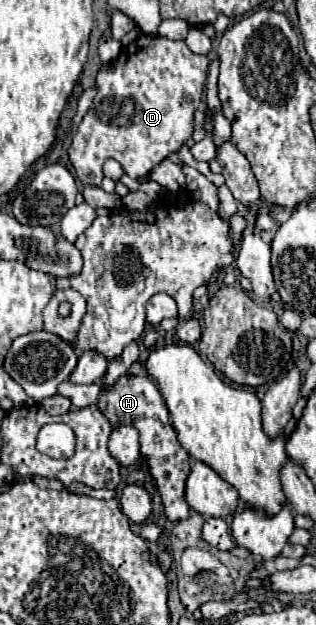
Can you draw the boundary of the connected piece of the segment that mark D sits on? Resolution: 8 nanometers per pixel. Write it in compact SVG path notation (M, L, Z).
M140 35L136 41L126 45L108 69L100 69L96 77L96 97L88 113L84 115L78 131L68 149L70 163L78 179L86 185L100 185L102 165L106 159L116 159L124 173L132 179L144 179L148 173L164 161L170 153L178 151L194 131L194 113L200 105L204 83L208 73L208 57L194 55L184 41L172 41L158 35Z

